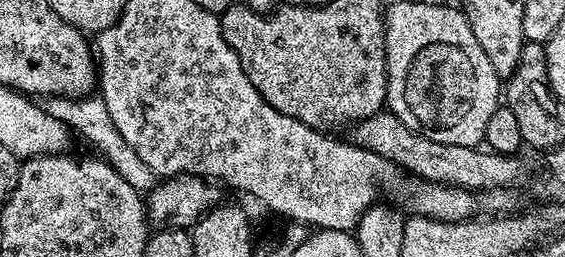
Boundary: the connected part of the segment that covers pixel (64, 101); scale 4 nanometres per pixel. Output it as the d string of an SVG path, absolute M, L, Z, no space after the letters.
M84 95L82 97L51 97L46 102L45 108L47 113L57 119L61 123L65 123L72 134L84 137L95 150L113 166L121 175L121 179L125 179L125 183L129 183L129 187L138 189L140 193L147 195L155 188L157 178L153 167L148 167L141 160L141 155L137 155L137 151L133 151L133 147L129 147L129 143L125 143L125 139L121 139L121 131L117 131L117 123L113 123L113 119L109 116L109 107L105 107L102 96Z

